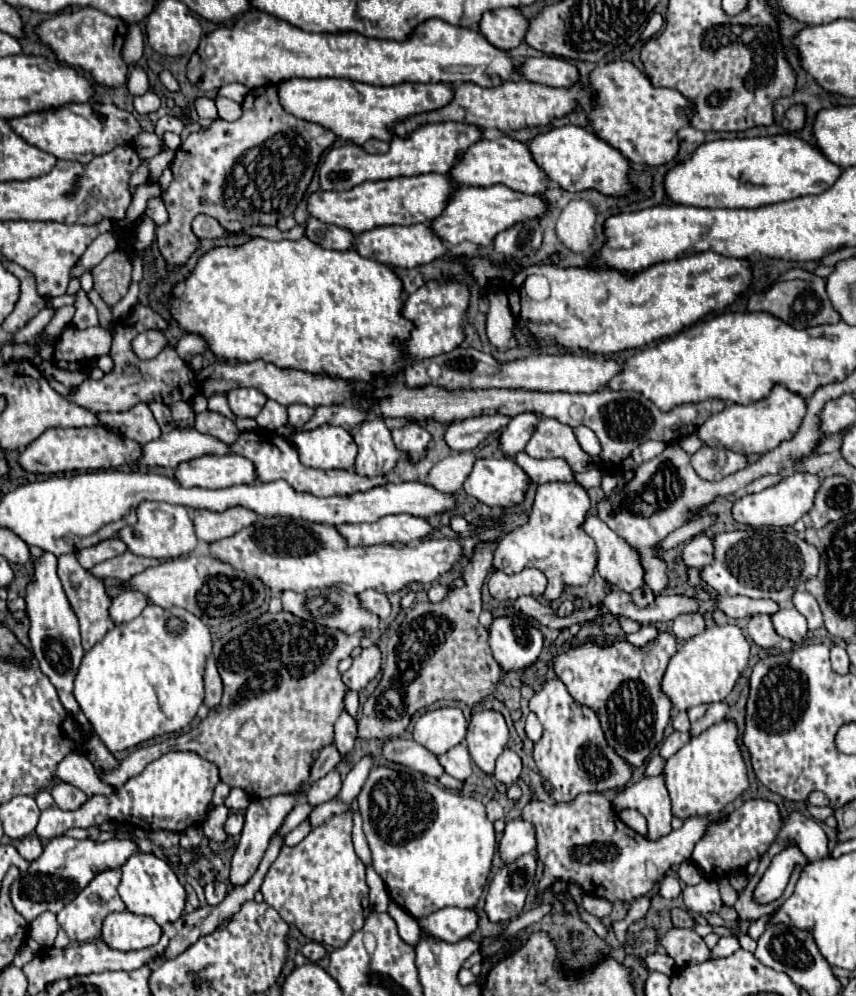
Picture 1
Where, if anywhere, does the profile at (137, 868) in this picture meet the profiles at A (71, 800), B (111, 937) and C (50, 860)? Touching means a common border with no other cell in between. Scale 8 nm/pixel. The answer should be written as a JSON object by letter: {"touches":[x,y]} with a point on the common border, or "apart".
{"A":"apart","B":{"touches":[144,915]},"C":{"touches":[127,858]}}

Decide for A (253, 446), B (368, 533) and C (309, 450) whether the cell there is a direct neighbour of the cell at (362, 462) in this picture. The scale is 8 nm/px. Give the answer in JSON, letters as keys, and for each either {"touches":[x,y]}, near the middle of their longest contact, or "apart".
{"A":{"touches":[368,475]},"B":"apart","C":{"touches":[356,449]}}

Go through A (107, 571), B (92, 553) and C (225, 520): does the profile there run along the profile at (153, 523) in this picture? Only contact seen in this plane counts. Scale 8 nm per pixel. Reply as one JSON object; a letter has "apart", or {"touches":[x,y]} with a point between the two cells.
{"A":{"touches":[147,556]},"B":{"touches":[124,542]},"C":{"touches":[194,527]}}

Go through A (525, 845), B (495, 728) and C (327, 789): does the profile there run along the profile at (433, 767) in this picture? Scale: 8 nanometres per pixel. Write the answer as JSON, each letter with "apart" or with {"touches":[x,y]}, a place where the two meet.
{"A":"apart","B":"apart","C":"apart"}

